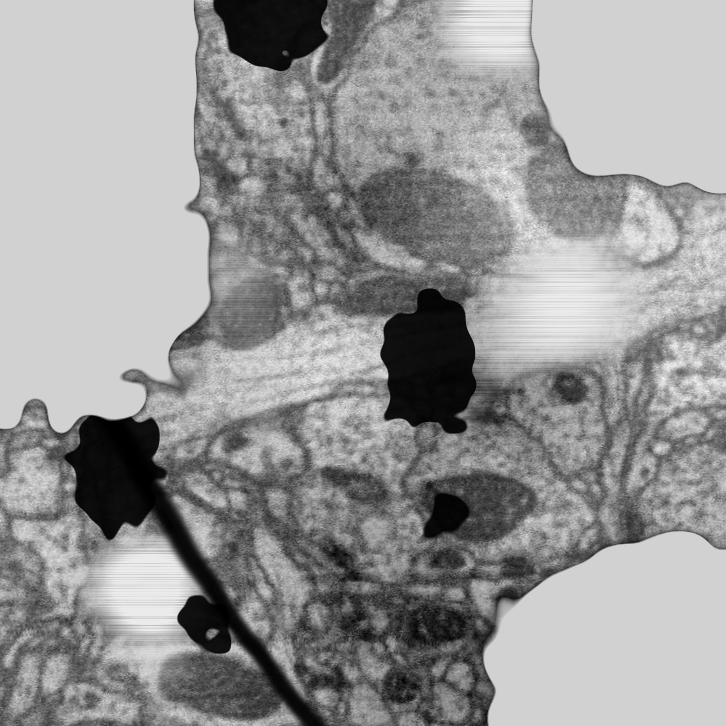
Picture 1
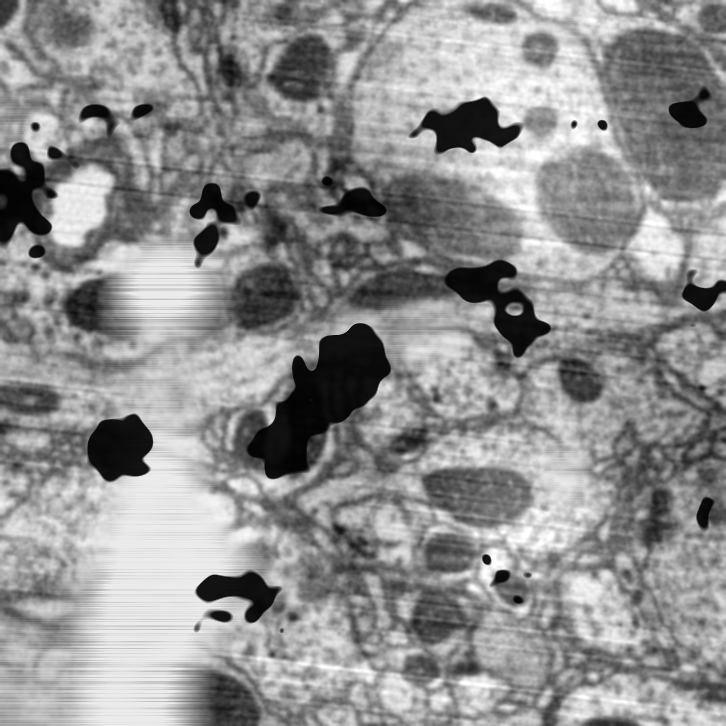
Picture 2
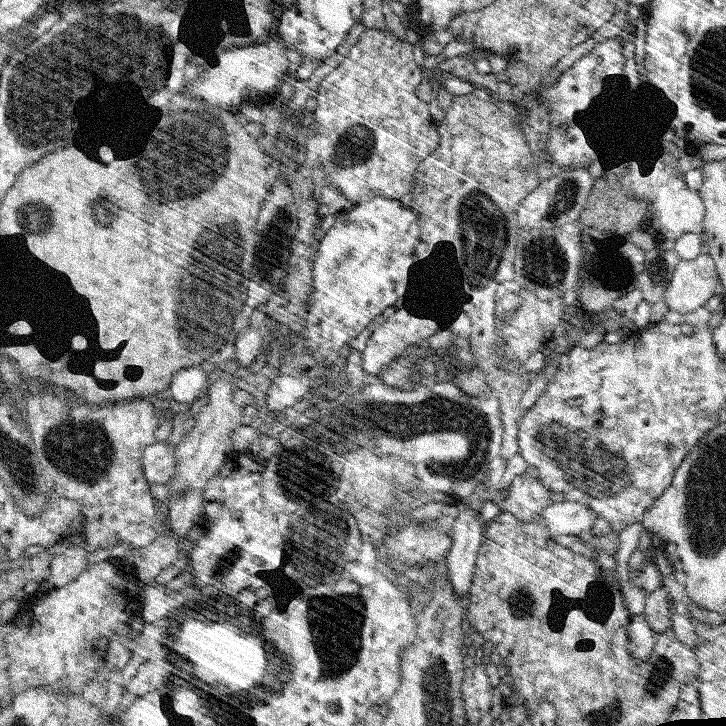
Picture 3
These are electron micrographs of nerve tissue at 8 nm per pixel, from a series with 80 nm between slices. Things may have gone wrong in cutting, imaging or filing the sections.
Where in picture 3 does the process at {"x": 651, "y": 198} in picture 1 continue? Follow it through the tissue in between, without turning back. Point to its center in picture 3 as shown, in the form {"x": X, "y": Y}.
{"x": 236, "y": 77}

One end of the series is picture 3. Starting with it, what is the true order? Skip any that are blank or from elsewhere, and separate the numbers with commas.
3, 2, 1

